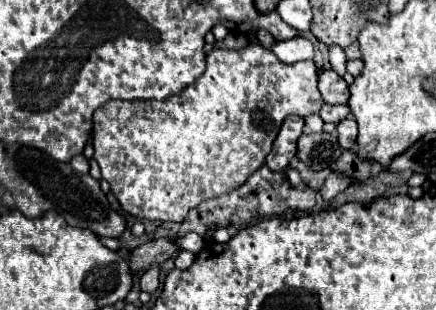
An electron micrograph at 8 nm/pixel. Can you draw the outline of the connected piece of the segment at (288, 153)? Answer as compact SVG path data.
M289 115L283 122L275 142L273 150L265 158L265 166L273 172L281 172L289 166L289 162L295 158L297 141L303 133L304 118L297 115Z

